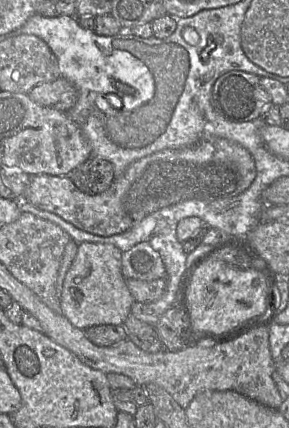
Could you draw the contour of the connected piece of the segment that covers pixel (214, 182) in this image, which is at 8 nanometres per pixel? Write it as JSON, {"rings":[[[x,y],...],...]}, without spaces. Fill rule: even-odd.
{"rings":[[[225,138],[204,139],[193,146],[164,149],[133,162],[120,177],[114,179],[108,190],[100,194],[89,195],[82,192],[69,176],[40,174],[32,176],[31,183],[22,198],[16,200],[28,202],[38,209],[54,213],[88,233],[111,236],[128,231],[156,211],[184,201],[216,201],[238,196],[251,186],[256,175],[254,158],[246,148]]]}

